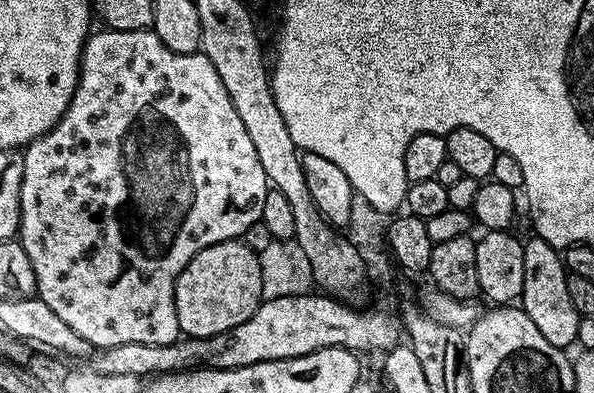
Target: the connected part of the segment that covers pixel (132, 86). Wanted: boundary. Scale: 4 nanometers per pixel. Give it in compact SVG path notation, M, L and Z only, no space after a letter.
M100 29L100 32L89 34L88 40L84 43L84 56L80 58L80 80L74 89L74 97L66 109L66 113L42 137L38 137L33 143L23 148L24 164L22 165L22 189L20 190L20 233L19 243L26 249L26 257L30 257L30 265L34 265L34 277L36 278L36 295L78 333L86 341L92 343L93 348L113 347L114 345L170 345L176 339L181 338L182 332L178 325L178 313L176 312L176 302L174 301L174 289L182 269L186 269L188 262L202 249L210 245L218 245L227 239L240 239L250 229L250 225L260 222L262 217L262 205L266 202L266 193L270 189L270 184L266 173L262 169L262 161L258 161L258 152L250 142L250 133L246 133L246 125L242 125L242 120L238 117L238 112L234 109L234 101L230 101L230 93L226 93L226 85L222 85L222 77L218 77L218 69L210 65L208 58L203 53L174 53L174 49L166 49L162 41L156 36L155 31L109 31Z

